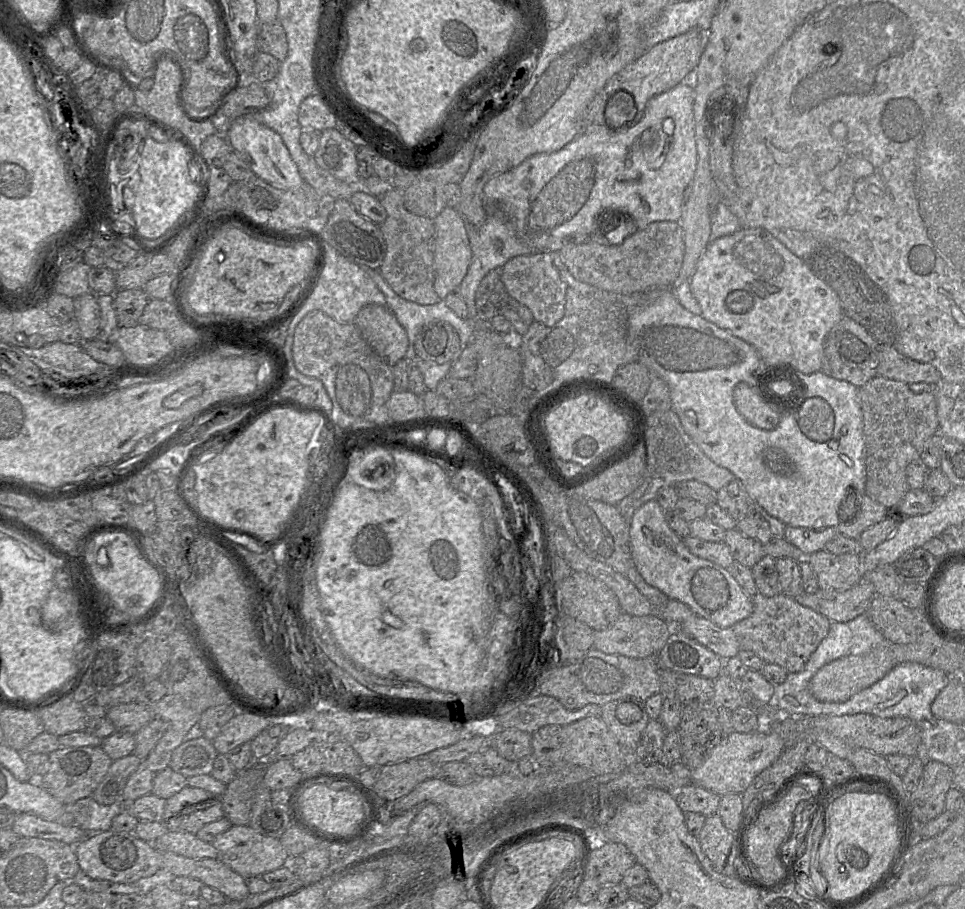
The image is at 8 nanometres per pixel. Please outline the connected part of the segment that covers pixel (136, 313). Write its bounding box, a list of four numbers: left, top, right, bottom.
[114,288,149,327]

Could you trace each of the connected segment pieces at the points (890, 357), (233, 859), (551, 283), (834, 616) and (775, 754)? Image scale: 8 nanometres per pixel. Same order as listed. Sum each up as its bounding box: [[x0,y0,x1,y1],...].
[[878,345,941,385],[212,825,290,878],[500,253,566,326],[795,580,876,622],[691,730,785,796]]

